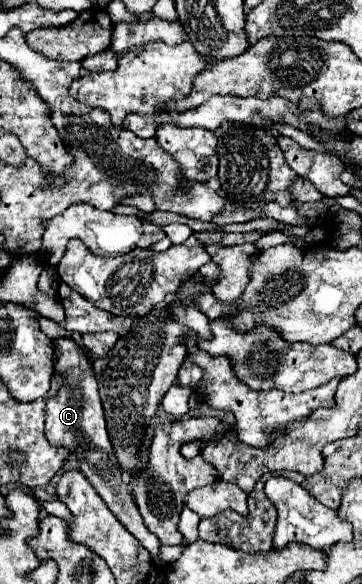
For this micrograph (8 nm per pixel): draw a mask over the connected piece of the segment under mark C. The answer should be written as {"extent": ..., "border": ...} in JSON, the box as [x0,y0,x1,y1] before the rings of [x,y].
{"extent":[45,339,159,561],"border":[[[73,339],[55,341],[55,371],[63,375],[63,385],[59,393],[47,401],[47,421],[45,433],[51,445],[67,447],[79,459],[79,469],[105,501],[109,511],[119,519],[119,523],[159,561],[159,539],[143,525],[143,517],[135,505],[133,495],[129,495],[129,485],[123,485],[121,471],[117,469],[117,459],[107,435],[103,407],[97,391],[97,381],[93,377],[91,361],[85,357],[83,349]]]}

